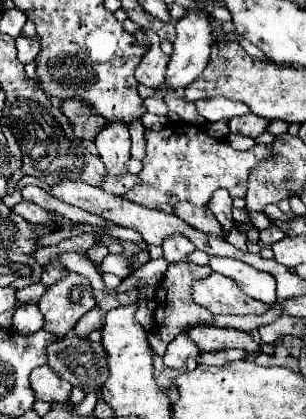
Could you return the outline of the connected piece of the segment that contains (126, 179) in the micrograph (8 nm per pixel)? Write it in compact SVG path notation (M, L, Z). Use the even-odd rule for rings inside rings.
M122 175L122 177L106 177L102 189L106 189L108 193L118 193L120 197L124 197L130 189L134 189L136 185L140 185L140 177L138 175Z

